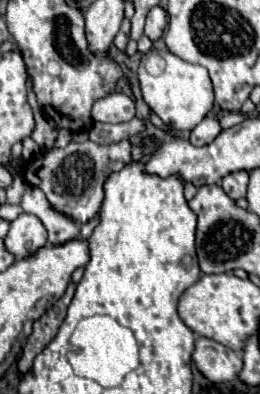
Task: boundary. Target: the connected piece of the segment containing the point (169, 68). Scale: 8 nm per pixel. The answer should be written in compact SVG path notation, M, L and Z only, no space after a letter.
M151 49L150 51L152 51L152 50L155 50L158 52L158 54L161 56L161 58L164 60L164 62L166 62L166 66L164 66L164 70L162 72L146 72L146 67L144 64L145 55L141 59L141 62L140 62L140 65L138 68L138 79L139 79L139 83L140 83L140 88L142 88L142 96L144 96L144 102L146 102L146 104L148 104L148 106L150 106L150 110L152 110L152 112L154 112L154 114L156 114L156 116L160 116L160 118L162 118L162 120L164 120L164 122L166 122L166 124L170 124L170 126L172 126L172 128L174 128L174 130L178 130L178 132L182 132L182 130L192 130L192 128L194 128L194 126L196 126L196 124L200 124L200 122L202 122L202 118L204 118L204 116L206 116L206 114L208 114L208 112L210 112L210 110L212 110L212 106L214 106L214 92L212 92L212 82L210 82L210 78L208 78L208 72L206 72L206 68L202 68L202 66L198 66L198 64L190 64L190 62L184 62L184 60L182 60L182 58L178 58L178 56L174 56L174 54L170 54L170 52L168 50Z

